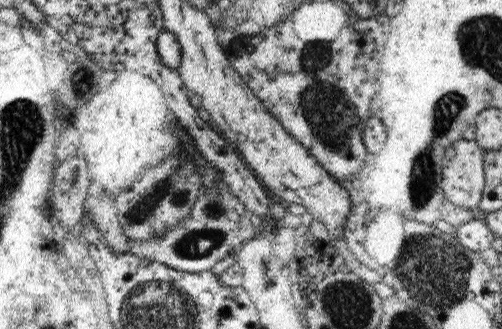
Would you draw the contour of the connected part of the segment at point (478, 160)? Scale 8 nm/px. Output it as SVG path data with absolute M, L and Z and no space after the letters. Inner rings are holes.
M471 135L453 142L443 158L443 191L452 208L475 209L483 195L485 161Z

